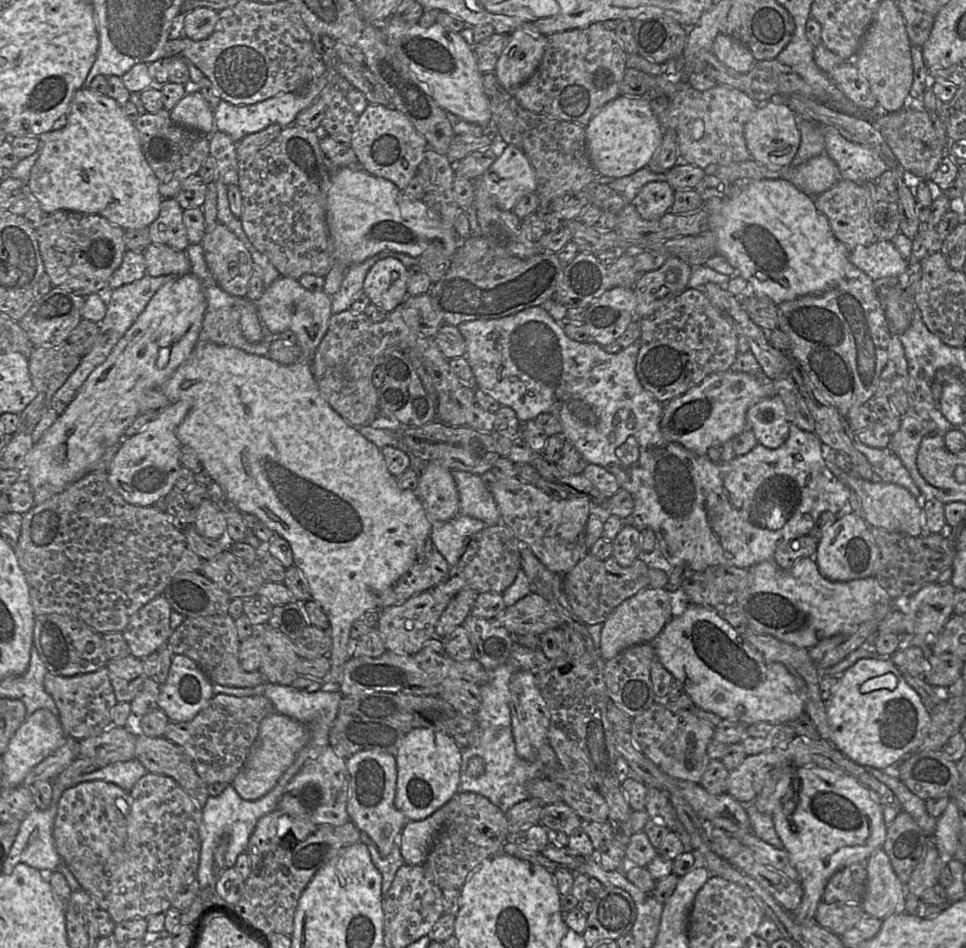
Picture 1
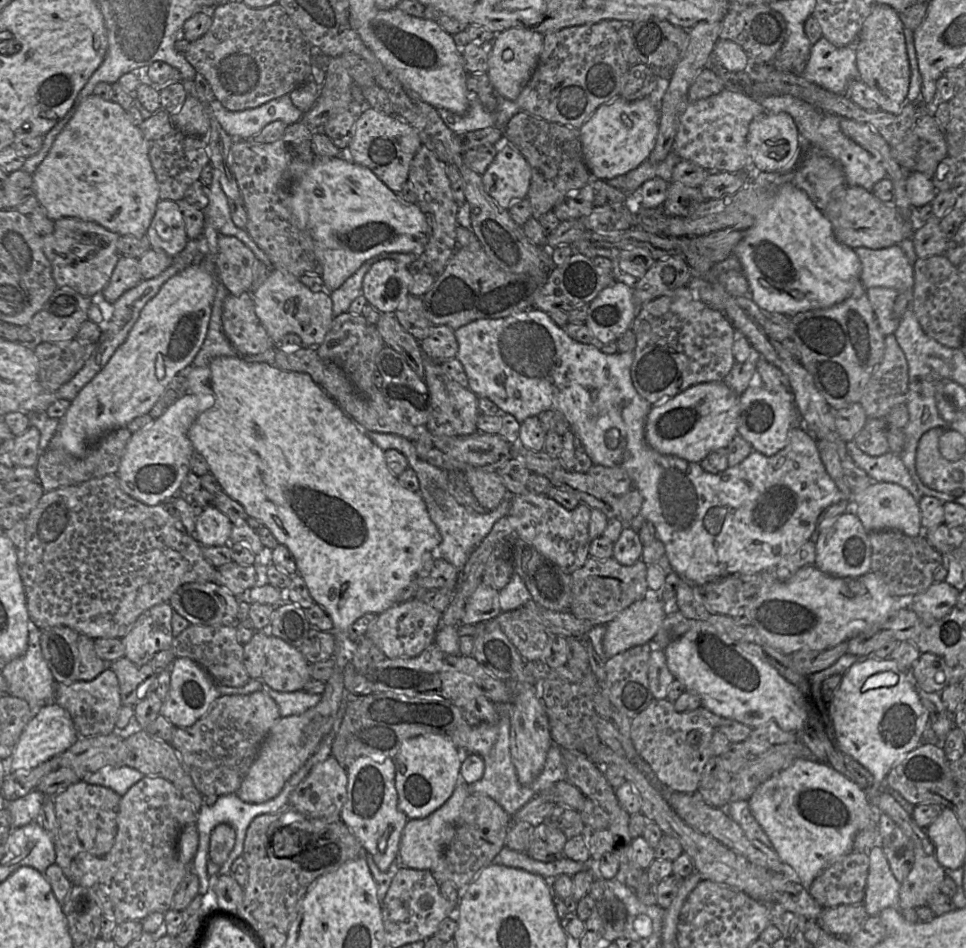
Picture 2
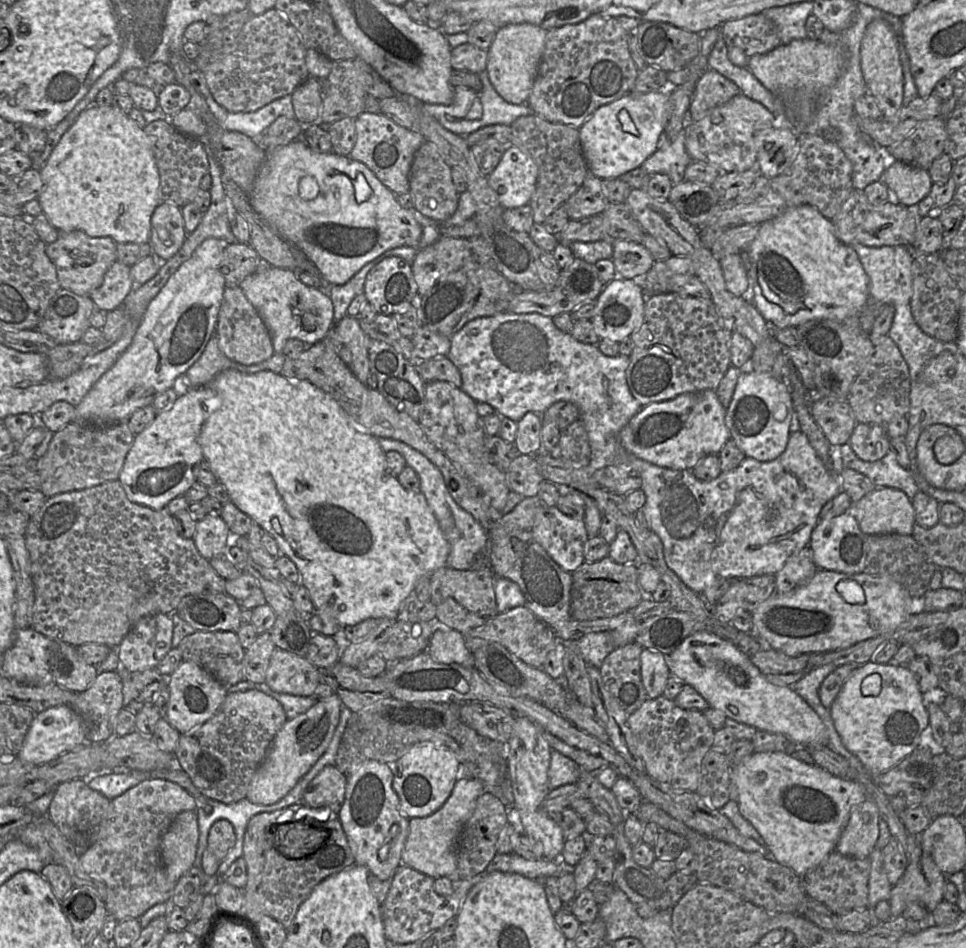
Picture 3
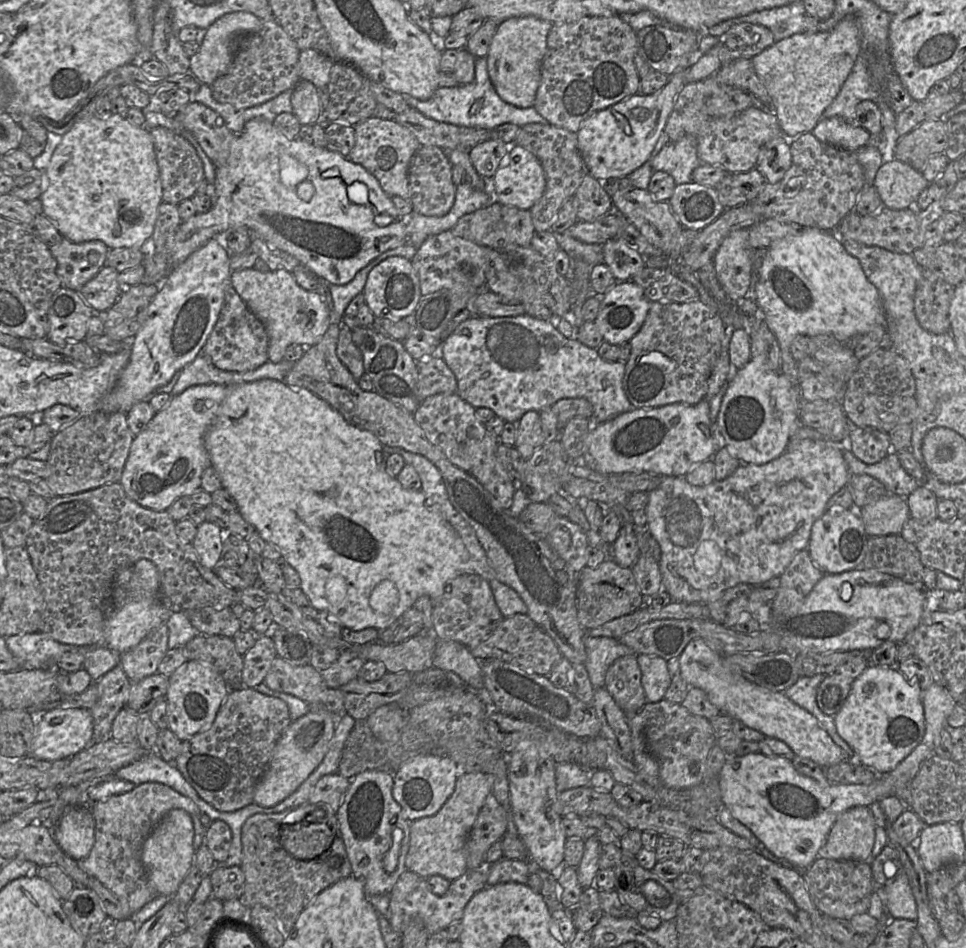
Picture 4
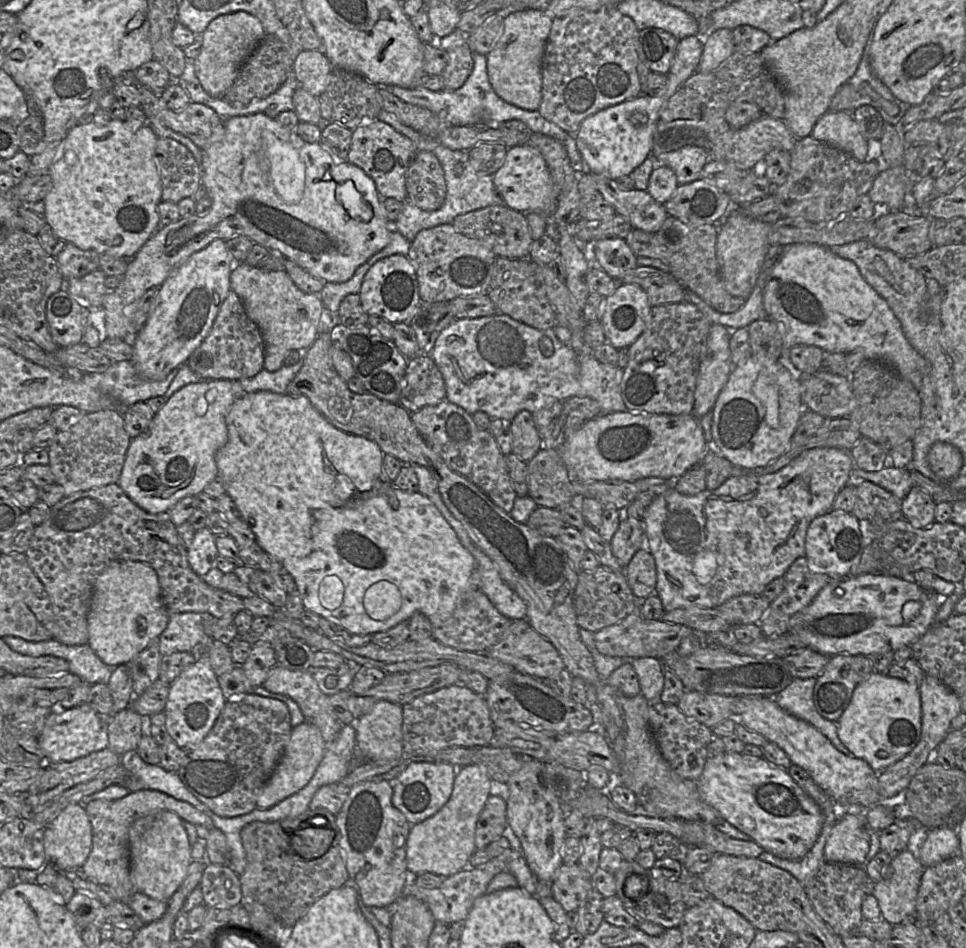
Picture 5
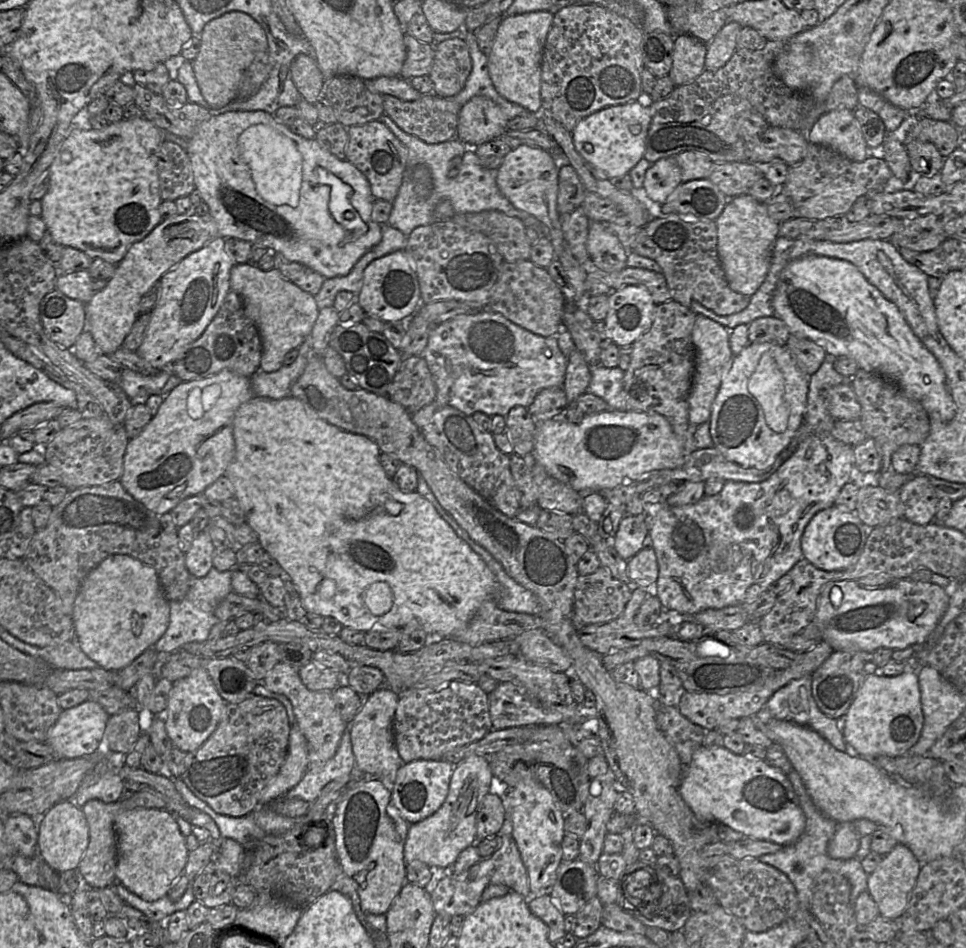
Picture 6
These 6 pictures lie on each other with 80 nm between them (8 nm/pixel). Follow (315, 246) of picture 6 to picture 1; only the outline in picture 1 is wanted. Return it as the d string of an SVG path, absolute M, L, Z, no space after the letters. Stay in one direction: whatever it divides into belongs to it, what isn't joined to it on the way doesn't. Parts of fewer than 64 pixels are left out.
M340 167L330 175L326 221L332 244L333 266L324 277L323 291L332 296L345 272L382 251L394 251L418 258L433 242L441 241L448 259L462 240L454 228L444 226L428 214L422 200L411 200L393 182L374 176L361 167Z

